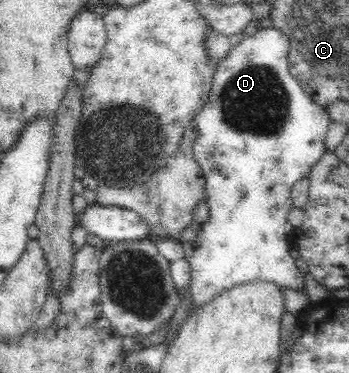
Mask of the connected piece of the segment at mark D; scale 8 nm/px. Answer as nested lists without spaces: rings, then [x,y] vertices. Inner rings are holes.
[[[260,27],[254,31],[252,36],[246,35],[216,67],[208,102],[199,110],[198,115],[192,120],[188,128],[194,136],[192,142],[193,155],[196,162],[200,165],[205,178],[205,200],[209,205],[209,218],[207,223],[197,227],[198,234],[193,242],[183,243],[184,258],[191,266],[191,279],[188,284],[188,288],[190,289],[188,291],[191,293],[190,300],[193,308],[190,312],[207,303],[209,300],[212,300],[220,291],[244,283],[266,281],[274,282],[284,289],[304,290],[305,288],[304,275],[300,272],[294,258],[290,255],[291,249],[289,249],[290,244],[288,244],[288,238],[292,236],[294,228],[287,222],[287,216],[293,207],[291,193],[296,182],[309,175],[312,166],[327,151],[325,138],[326,134],[328,134],[328,126],[332,121],[329,118],[326,107],[313,102],[312,98],[306,95],[303,87],[290,75],[289,51],[290,41],[288,41],[288,35],[276,27]]]

